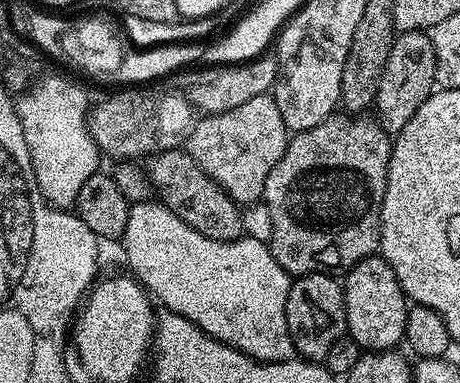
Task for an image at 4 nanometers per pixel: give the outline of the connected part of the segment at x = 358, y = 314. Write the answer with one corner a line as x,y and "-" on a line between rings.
375,254
352,266
345,276
346,332
363,350
385,352
397,349
406,335
408,297
388,262

